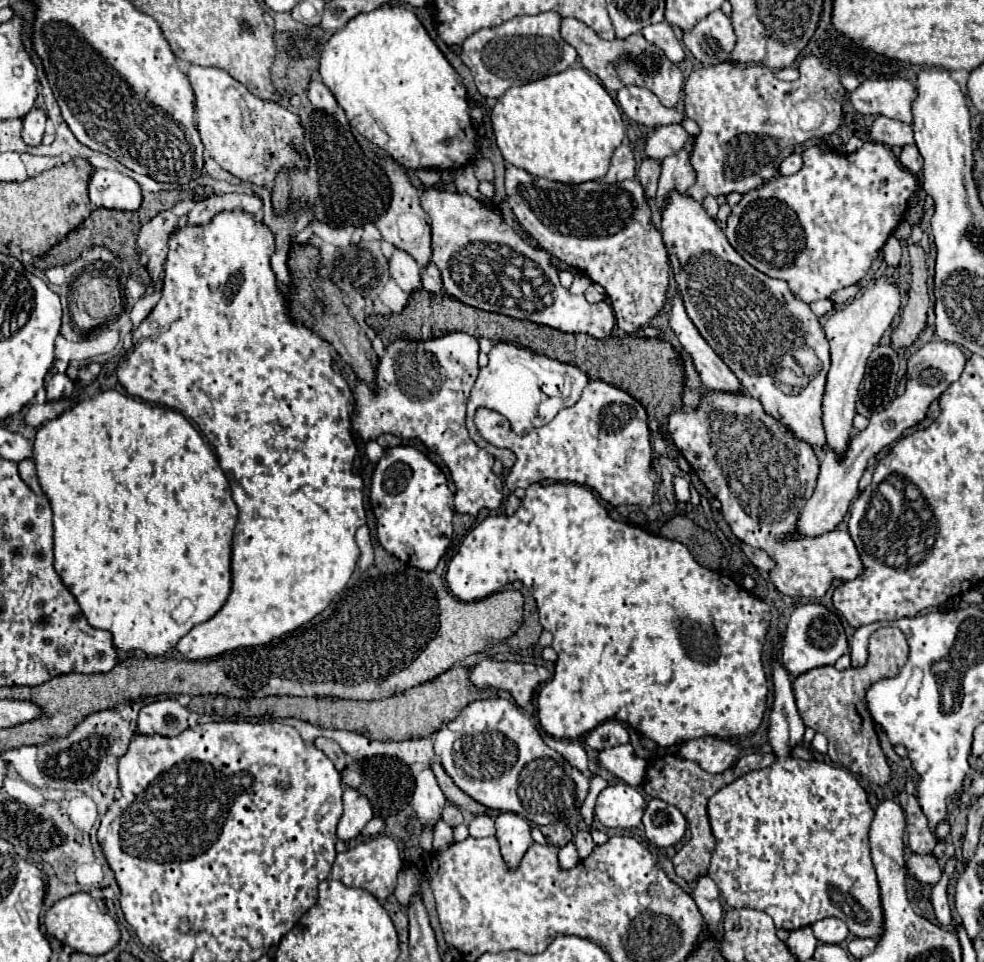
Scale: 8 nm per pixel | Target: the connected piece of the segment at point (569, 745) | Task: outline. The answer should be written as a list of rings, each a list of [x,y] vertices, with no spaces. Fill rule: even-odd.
[[[541,732],[541,734],[543,734],[545,744],[549,744],[553,750],[561,752],[561,756],[565,756],[565,760],[569,764],[573,764],[573,767],[577,768],[585,776],[591,775],[588,770],[587,754],[583,746],[579,746],[577,742],[571,742],[571,740],[557,740],[557,738],[553,738],[553,736],[545,734],[545,732]]]

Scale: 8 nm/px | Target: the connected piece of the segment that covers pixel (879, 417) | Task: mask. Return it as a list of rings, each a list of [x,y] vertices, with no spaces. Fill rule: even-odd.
[[[933,340],[933,342],[925,344],[909,358],[909,362],[907,362],[907,386],[905,386],[903,396],[897,396],[891,402],[891,406],[873,414],[869,418],[869,426],[863,432],[851,436],[841,458],[831,448],[827,448],[827,452],[823,454],[821,472],[819,472],[815,492],[807,500],[807,504],[801,512],[801,518],[799,518],[799,532],[807,534],[807,536],[819,536],[819,534],[825,534],[825,532],[831,532],[833,528],[837,528],[837,524],[847,514],[851,500],[859,496],[859,480],[867,468],[869,458],[877,456],[885,446],[889,446],[897,438],[901,438],[901,432],[905,428],[911,428],[925,418],[929,404],[935,398],[939,398],[941,392],[947,390],[949,384],[953,384],[961,376],[965,360],[967,360],[967,356],[963,354],[963,350],[957,344],[943,342],[943,340]]]

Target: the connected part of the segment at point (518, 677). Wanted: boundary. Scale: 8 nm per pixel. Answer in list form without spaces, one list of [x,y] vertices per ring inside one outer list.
[[[491,658],[481,660],[471,668],[471,682],[477,688],[499,688],[513,696],[513,700],[525,708],[531,702],[535,688],[551,678],[549,668],[521,662],[497,662]]]

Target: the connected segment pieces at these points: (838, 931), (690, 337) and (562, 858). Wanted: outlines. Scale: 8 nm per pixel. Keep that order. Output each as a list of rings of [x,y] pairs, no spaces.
[[[823,918],[813,924],[815,938],[823,944],[839,944],[849,936],[847,924],[839,918]]]
[[[673,296],[673,308],[671,308],[671,328],[677,334],[683,348],[691,354],[695,368],[701,376],[701,382],[711,392],[733,392],[739,394],[743,390],[737,376],[727,368],[727,364],[709,348],[709,344],[703,340],[703,336],[697,332],[695,324],[689,320],[681,296]]]
[[[569,842],[567,846],[563,846],[559,850],[559,862],[563,868],[573,868],[577,862],[579,862],[579,856],[577,856],[577,848],[573,842]]]

